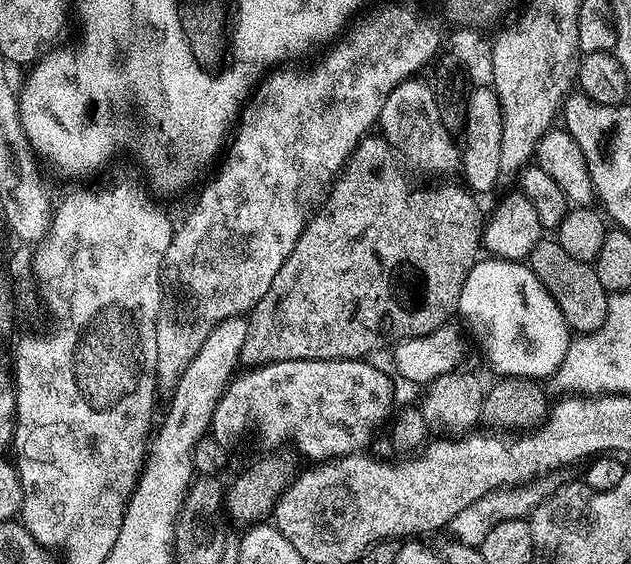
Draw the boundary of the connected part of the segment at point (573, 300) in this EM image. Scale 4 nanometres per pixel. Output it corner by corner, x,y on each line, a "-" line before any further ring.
543,237
533,247
529,256
526,258
527,264
531,270
536,274
541,283
547,291
555,299
557,305
560,307
569,326
578,333
594,332
602,325
603,319
606,318
606,299
607,291
602,288
600,279
597,278
593,266
589,262
573,259
564,247
560,247
555,238

